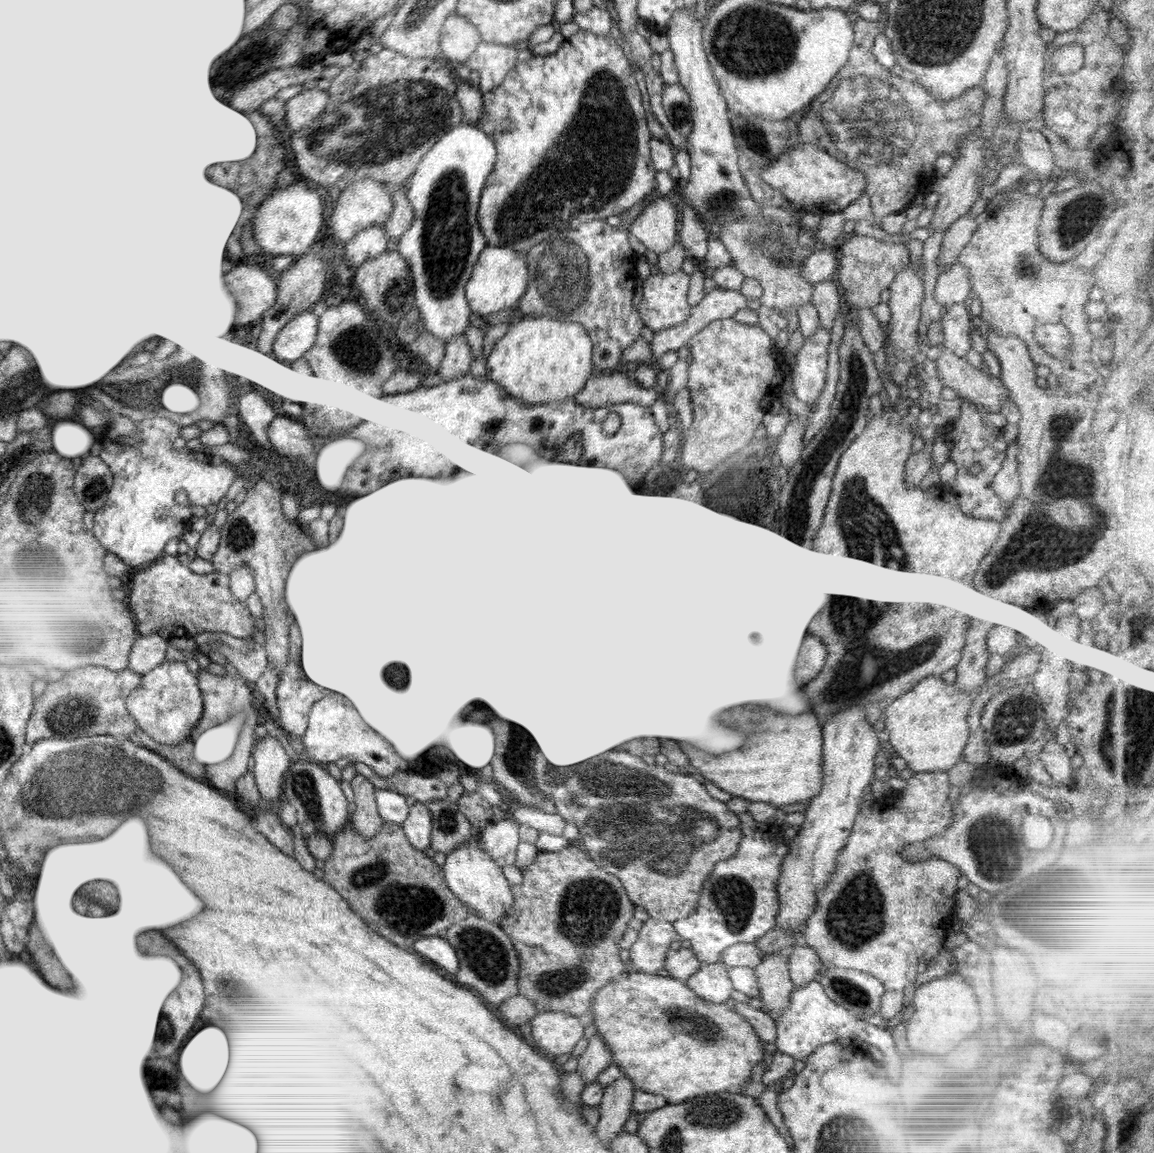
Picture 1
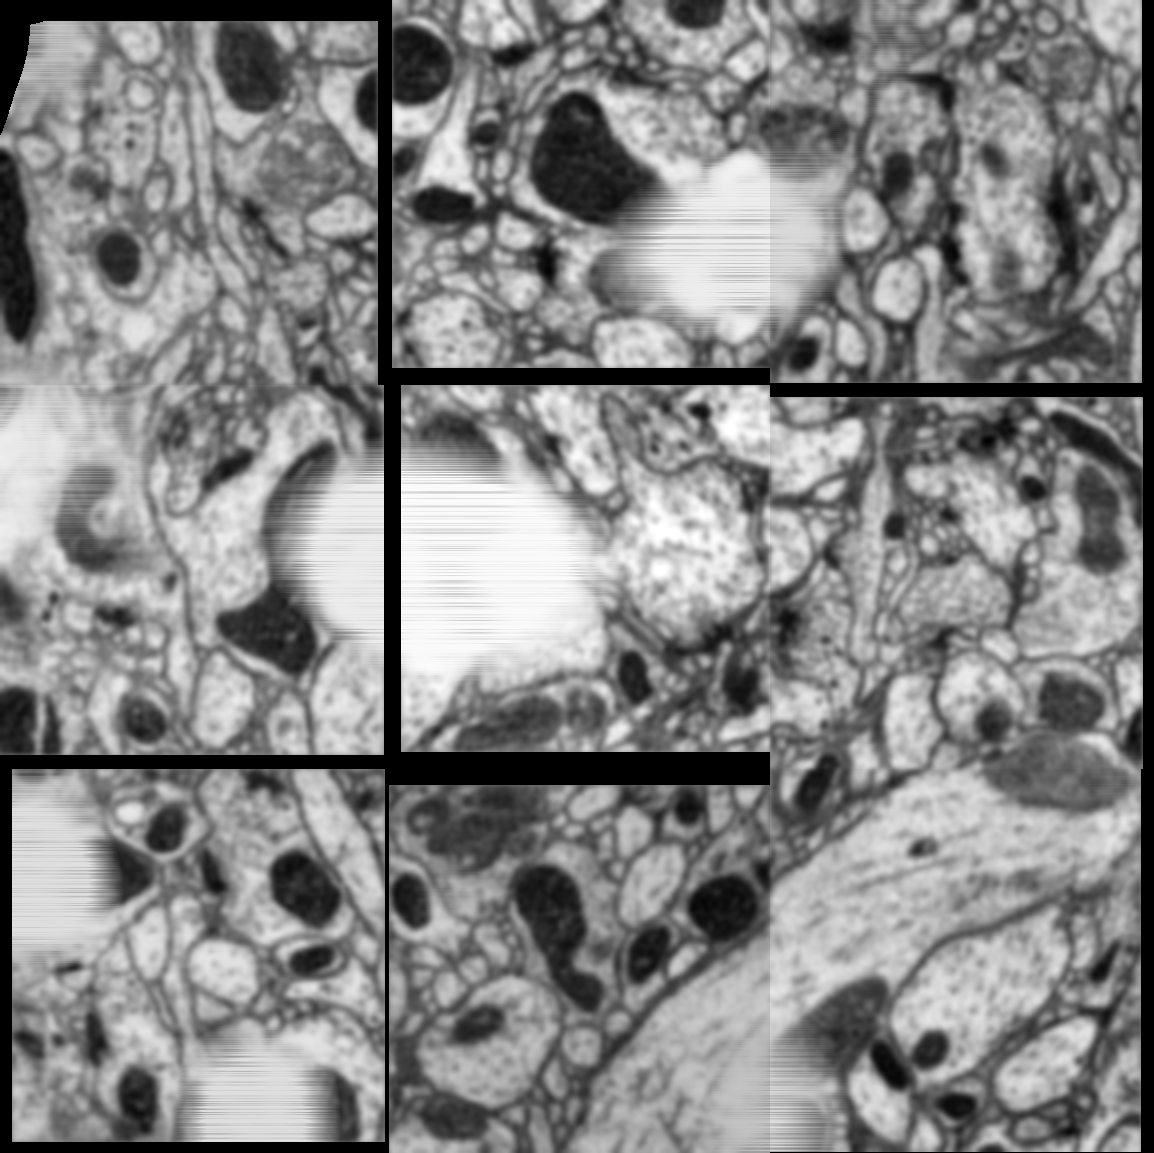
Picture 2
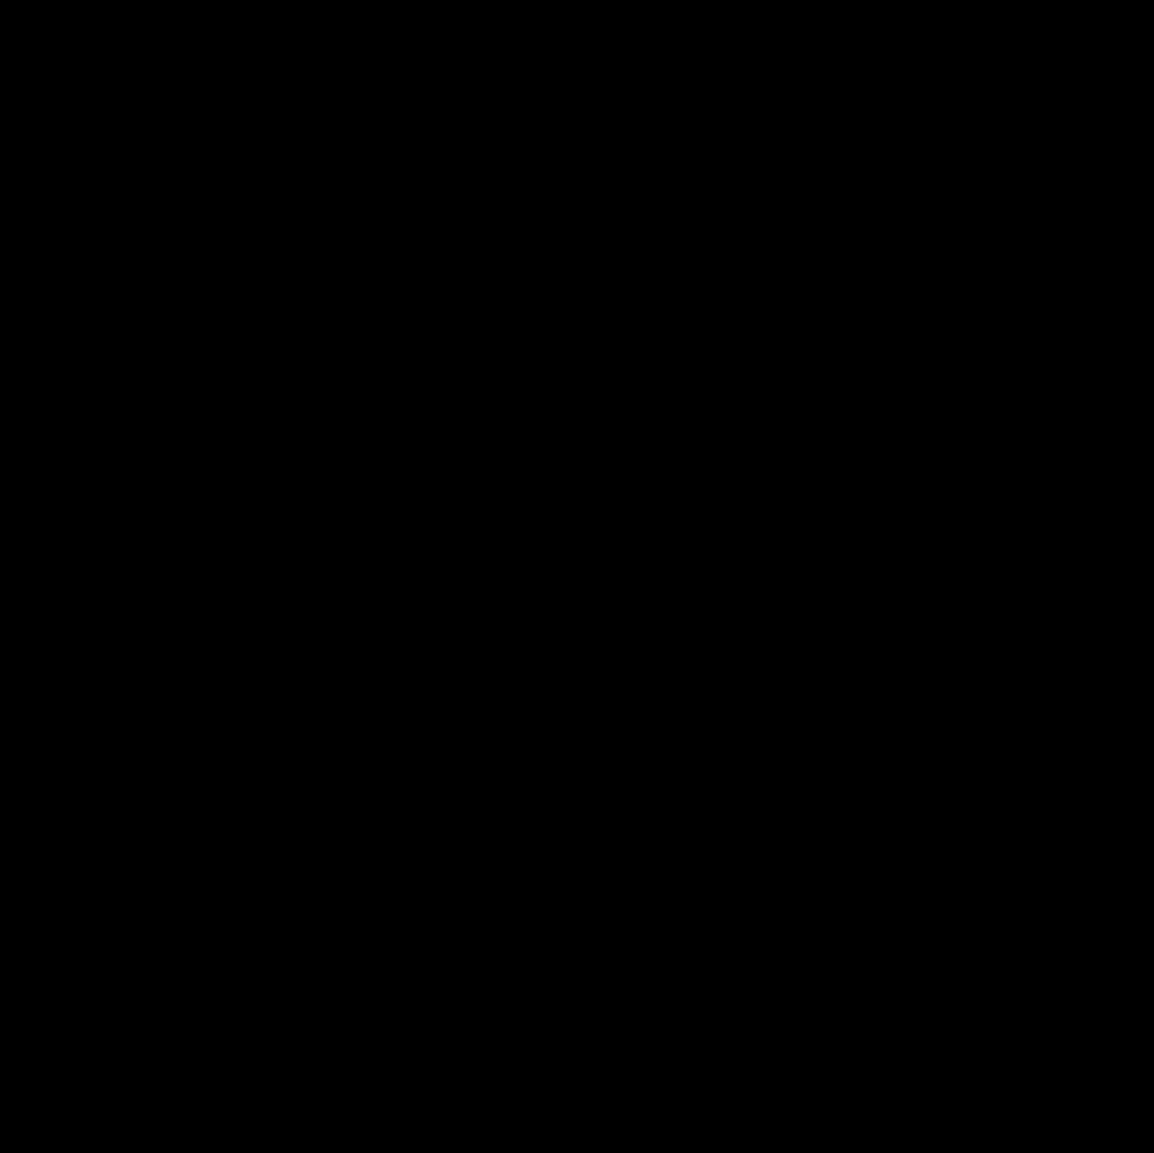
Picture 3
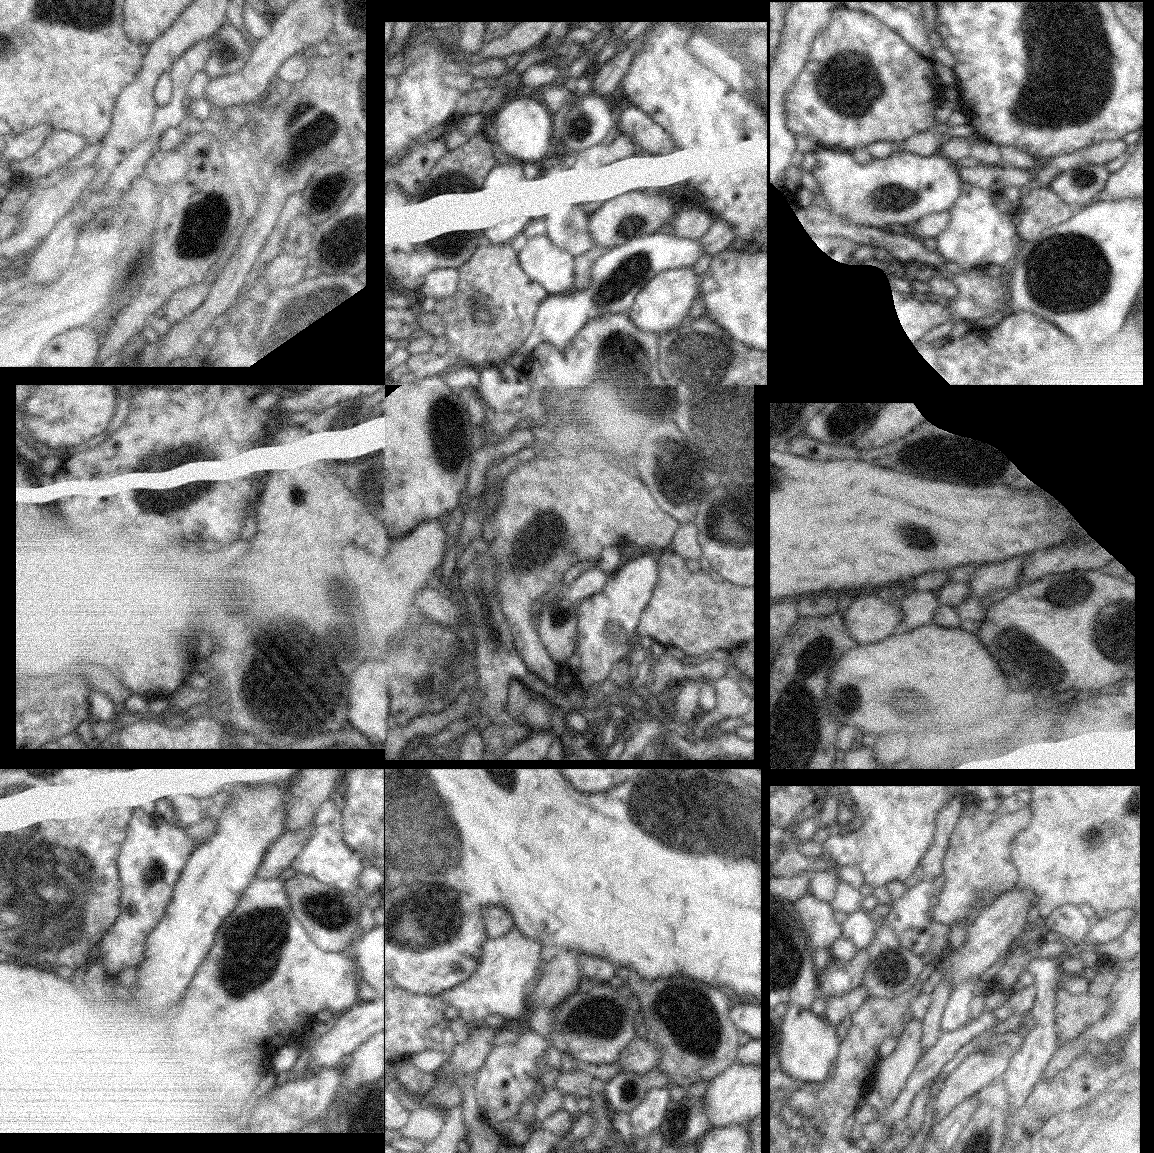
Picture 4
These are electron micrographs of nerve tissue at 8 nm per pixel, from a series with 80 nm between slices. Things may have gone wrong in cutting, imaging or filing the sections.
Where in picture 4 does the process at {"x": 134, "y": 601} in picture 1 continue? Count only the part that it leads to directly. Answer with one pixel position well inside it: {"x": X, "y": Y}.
{"x": 696, "y": 613}

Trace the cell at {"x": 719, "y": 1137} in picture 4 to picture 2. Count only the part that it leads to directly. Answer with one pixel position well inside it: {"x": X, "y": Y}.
{"x": 637, "y": 831}

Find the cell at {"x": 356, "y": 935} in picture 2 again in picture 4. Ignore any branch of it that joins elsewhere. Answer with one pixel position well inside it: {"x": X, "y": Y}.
{"x": 277, "y": 857}

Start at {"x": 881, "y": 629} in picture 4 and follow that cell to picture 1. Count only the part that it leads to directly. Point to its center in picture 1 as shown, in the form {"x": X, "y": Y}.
{"x": 555, "y": 1032}

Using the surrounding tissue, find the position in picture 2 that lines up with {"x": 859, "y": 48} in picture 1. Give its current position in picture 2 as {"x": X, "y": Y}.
{"x": 307, "y": 100}

